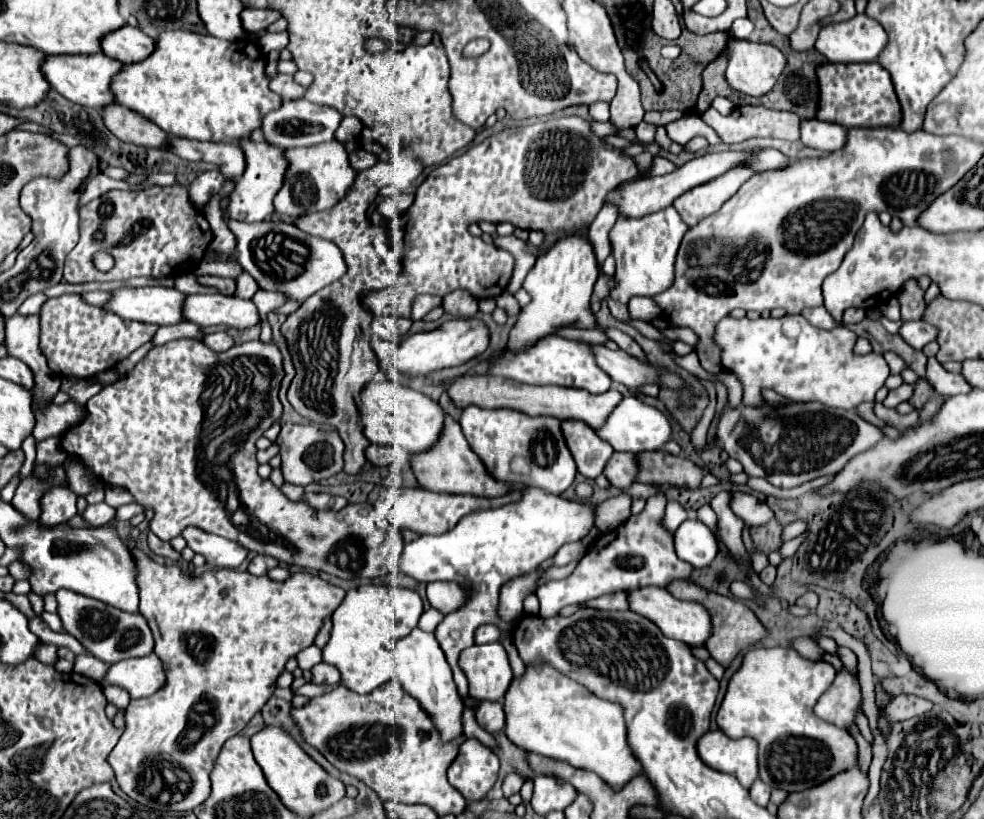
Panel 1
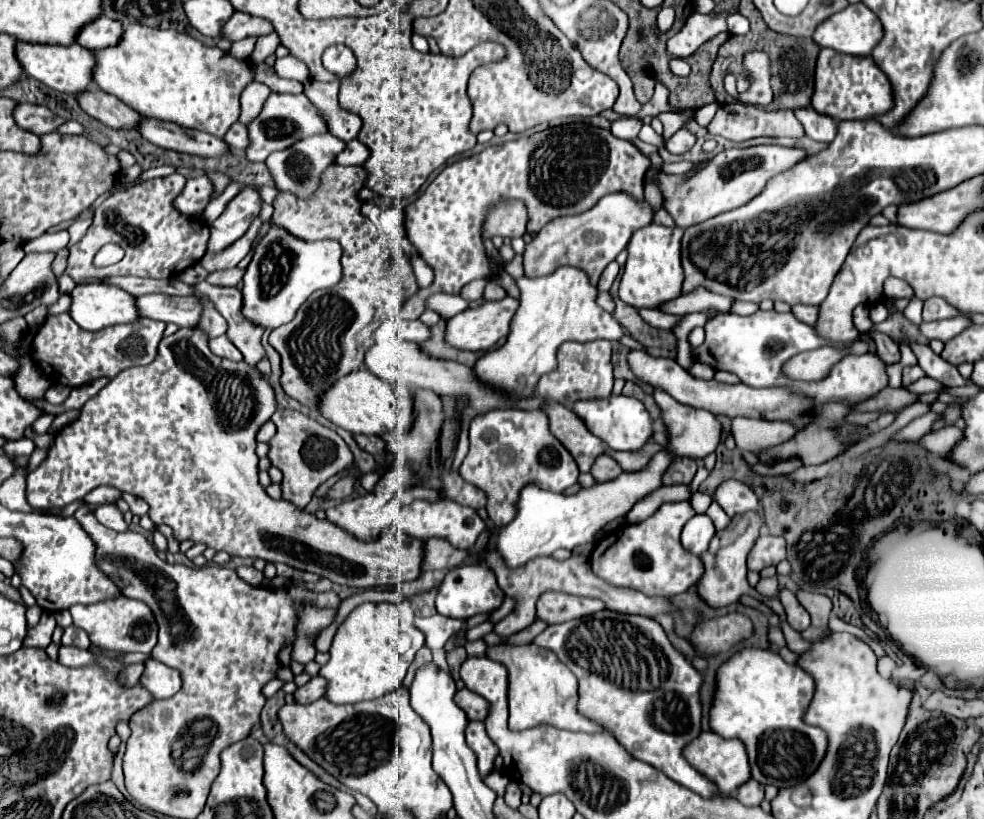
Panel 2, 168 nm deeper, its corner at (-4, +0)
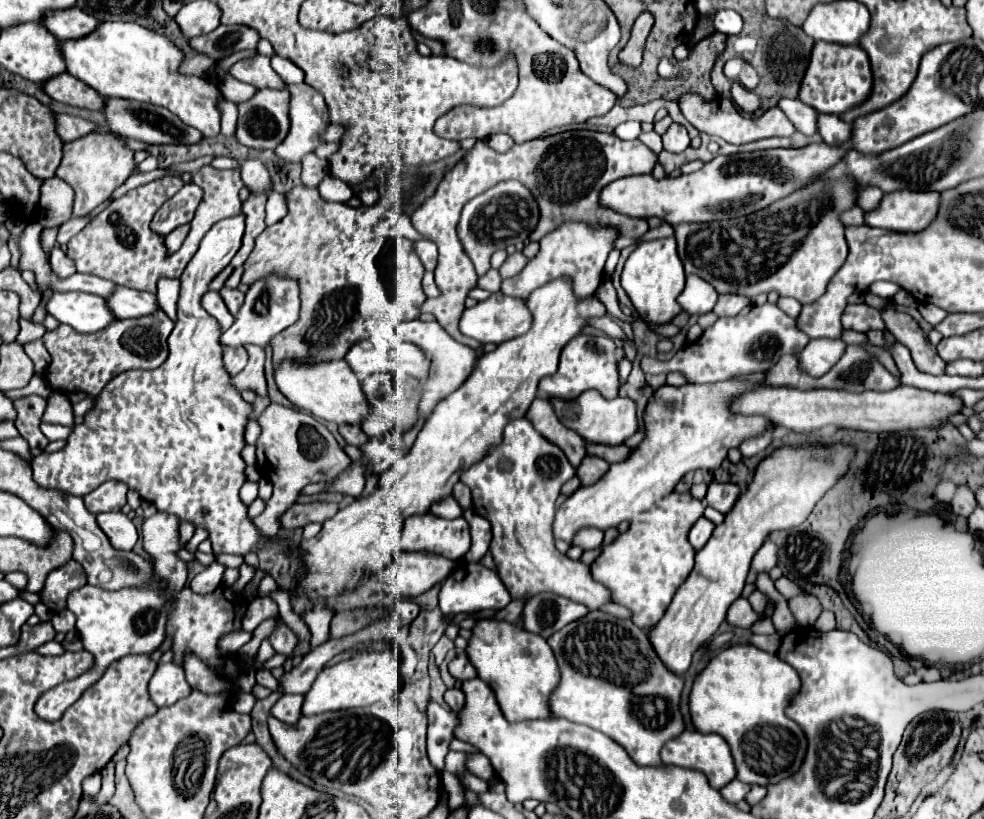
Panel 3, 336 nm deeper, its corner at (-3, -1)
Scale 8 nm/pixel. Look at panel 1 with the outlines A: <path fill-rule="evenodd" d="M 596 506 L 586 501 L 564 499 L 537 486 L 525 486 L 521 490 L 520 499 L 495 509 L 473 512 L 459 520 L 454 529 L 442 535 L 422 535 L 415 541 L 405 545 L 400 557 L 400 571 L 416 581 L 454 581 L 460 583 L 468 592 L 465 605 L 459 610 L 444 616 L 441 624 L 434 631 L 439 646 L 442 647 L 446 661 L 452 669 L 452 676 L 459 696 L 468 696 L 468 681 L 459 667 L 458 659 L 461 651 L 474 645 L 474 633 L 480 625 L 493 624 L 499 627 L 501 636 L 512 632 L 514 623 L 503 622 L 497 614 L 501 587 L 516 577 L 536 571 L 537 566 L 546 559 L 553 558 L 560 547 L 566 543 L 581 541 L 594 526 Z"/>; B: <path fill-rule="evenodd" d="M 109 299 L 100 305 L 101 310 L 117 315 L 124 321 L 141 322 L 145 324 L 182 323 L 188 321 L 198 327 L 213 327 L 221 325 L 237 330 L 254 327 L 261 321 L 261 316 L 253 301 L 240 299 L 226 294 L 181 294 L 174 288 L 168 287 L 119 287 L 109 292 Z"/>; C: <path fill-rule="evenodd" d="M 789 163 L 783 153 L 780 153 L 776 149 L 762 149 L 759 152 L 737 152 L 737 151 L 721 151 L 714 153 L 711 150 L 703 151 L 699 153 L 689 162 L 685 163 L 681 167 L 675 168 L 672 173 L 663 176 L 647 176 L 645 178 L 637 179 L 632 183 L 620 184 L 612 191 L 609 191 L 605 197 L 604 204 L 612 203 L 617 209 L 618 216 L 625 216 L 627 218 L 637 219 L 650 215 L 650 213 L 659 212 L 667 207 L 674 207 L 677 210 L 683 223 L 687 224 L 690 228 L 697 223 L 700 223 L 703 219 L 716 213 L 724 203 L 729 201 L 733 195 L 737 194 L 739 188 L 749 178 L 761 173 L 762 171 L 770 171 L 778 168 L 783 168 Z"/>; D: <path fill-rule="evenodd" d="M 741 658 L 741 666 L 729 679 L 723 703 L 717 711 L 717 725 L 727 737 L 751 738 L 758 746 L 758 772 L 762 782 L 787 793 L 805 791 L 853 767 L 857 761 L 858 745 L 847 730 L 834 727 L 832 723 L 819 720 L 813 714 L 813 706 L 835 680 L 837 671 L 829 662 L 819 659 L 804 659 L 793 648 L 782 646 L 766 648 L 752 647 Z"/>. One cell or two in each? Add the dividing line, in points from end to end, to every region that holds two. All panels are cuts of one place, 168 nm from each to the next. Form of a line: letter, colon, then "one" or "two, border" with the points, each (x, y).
A: one
B: two, border (186, 296), (178, 305), (178, 311), (184, 320)
C: two, border (756, 172), (747, 163), (738, 163), (706, 182), (689, 188), (672, 205)
D: one

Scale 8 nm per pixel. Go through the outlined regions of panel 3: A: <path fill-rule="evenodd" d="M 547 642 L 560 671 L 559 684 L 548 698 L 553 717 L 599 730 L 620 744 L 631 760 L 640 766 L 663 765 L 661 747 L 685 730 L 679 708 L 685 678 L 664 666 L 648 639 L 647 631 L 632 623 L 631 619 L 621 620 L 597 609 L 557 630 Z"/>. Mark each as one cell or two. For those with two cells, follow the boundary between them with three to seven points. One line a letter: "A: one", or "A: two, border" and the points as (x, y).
A: one

